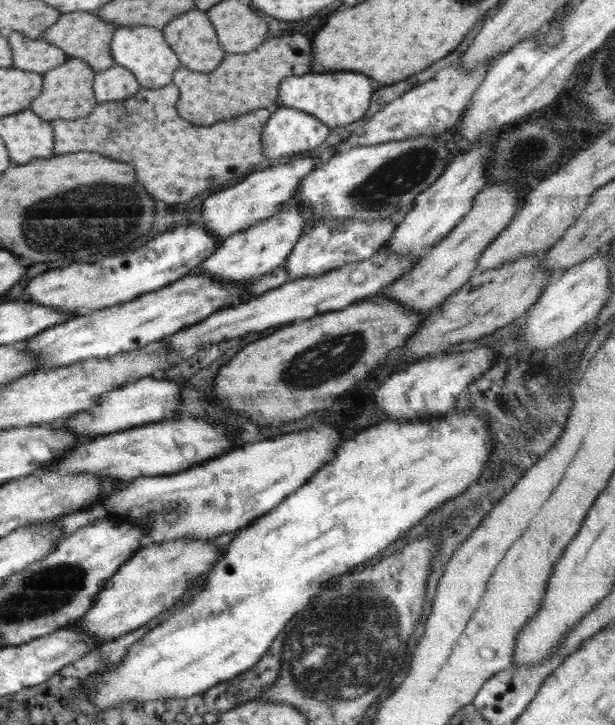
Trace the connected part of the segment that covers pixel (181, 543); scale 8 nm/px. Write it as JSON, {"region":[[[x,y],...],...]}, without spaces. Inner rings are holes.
{"region":[[[176,539],[140,548],[107,580],[90,610],[73,624],[92,637],[95,644],[104,644],[156,621],[185,593],[193,592],[190,588],[196,576],[208,573],[220,560],[222,553],[216,539]]]}

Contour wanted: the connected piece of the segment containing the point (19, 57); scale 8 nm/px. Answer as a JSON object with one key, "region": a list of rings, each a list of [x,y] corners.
{"region":[[[9,32],[13,54],[12,67],[26,72],[44,74],[68,60],[67,54],[44,39],[32,39],[20,33]]]}

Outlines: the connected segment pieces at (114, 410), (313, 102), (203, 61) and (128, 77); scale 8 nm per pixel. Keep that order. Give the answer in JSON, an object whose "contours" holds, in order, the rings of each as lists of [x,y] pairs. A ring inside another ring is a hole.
{"contours":[[[[141,378],[103,394],[98,406],[77,412],[76,416],[70,417],[70,422],[64,422],[61,425],[72,431],[72,434],[94,438],[94,436],[112,434],[118,430],[128,430],[134,426],[144,426],[148,422],[158,422],[162,418],[172,418],[182,404],[182,388],[180,384],[168,379]]],[[[336,72],[336,74],[306,73],[285,78],[279,86],[277,107],[298,109],[315,116],[329,128],[346,126],[361,119],[372,98],[372,82],[368,76],[358,72]]],[[[192,9],[173,18],[162,29],[162,33],[164,33],[164,40],[168,46],[177,54],[182,66],[190,68],[194,72],[212,72],[227,55],[227,52],[216,40],[214,30],[215,28],[205,11]]],[[[115,63],[94,77],[93,91],[97,104],[130,98],[140,89],[139,79],[134,73]]]]}

